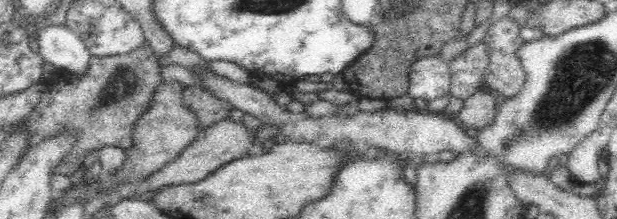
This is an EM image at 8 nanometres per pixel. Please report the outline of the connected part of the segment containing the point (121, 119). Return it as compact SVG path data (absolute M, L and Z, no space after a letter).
M143 38L137 43L136 47L131 50L109 56L91 56L91 70L87 76L75 80L75 82L67 82L67 84L55 84L53 88L46 86L42 92L40 102L35 106L34 111L30 112L31 123L33 123L33 138L31 144L40 141L43 137L64 129L65 127L81 127L83 134L77 142L77 146L73 148L73 152L63 160L63 164L59 166L60 174L71 176L75 174L83 164L87 154L95 152L104 146L119 146L124 149L130 149L135 146L135 126L139 122L139 118L151 110L153 106L153 97L157 90L164 84L163 67L159 61L159 57L154 53L151 43Z

